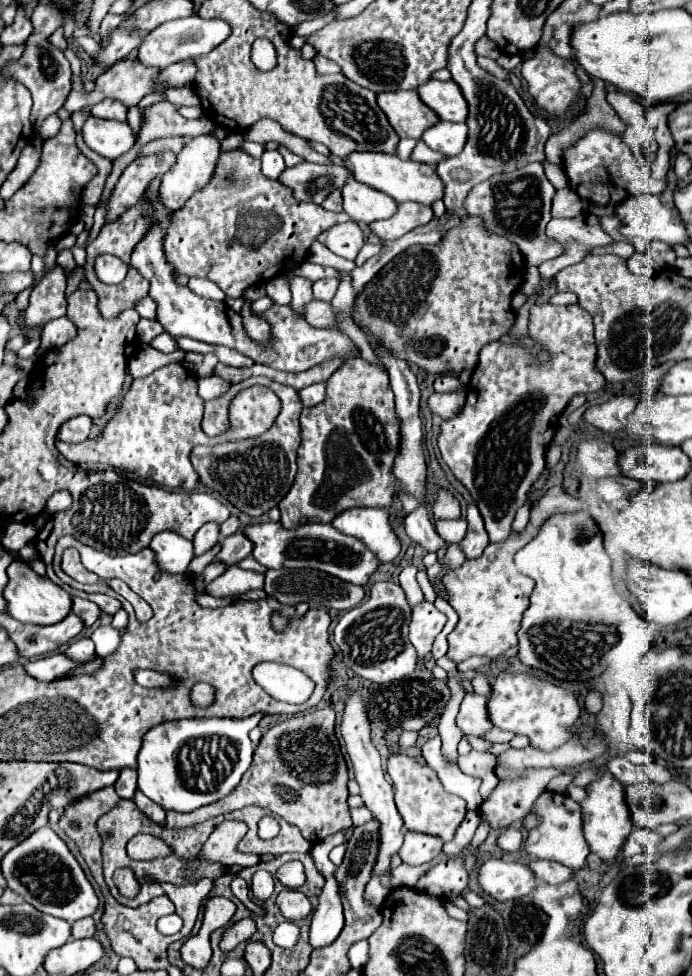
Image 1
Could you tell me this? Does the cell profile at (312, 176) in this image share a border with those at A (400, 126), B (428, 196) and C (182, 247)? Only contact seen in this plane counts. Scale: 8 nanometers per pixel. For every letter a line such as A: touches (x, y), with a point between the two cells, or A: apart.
A: apart
B: touches (351, 170)
C: touches (294, 194)

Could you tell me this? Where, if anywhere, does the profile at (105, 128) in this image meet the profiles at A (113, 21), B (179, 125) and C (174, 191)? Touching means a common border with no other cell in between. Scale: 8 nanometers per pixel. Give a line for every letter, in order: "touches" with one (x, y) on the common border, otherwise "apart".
A: apart
B: touches (126, 152)
C: apart

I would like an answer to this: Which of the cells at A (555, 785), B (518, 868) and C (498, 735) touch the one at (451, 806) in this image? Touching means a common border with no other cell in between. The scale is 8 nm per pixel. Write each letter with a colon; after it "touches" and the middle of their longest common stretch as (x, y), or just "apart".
A: apart
B: apart
C: apart

